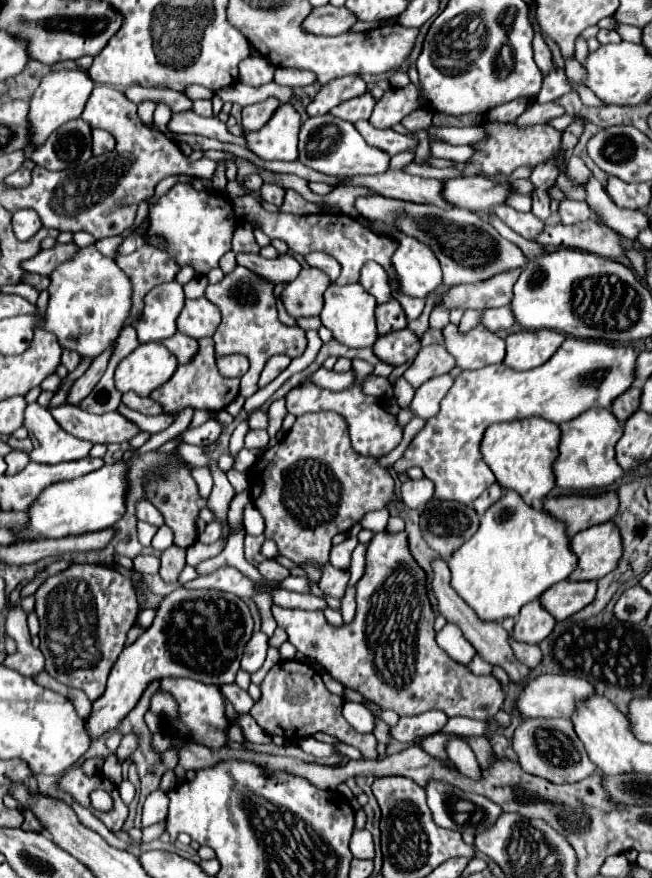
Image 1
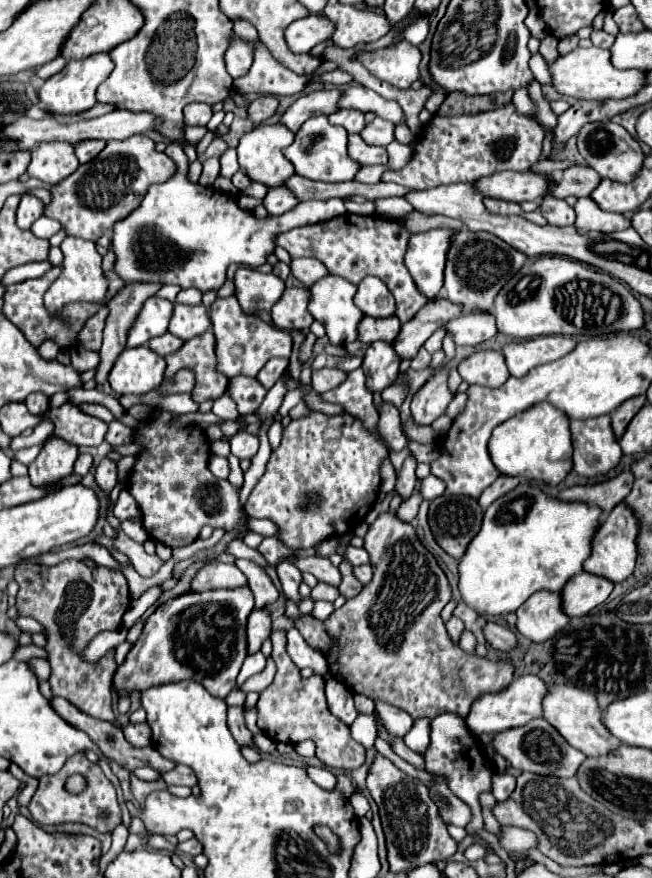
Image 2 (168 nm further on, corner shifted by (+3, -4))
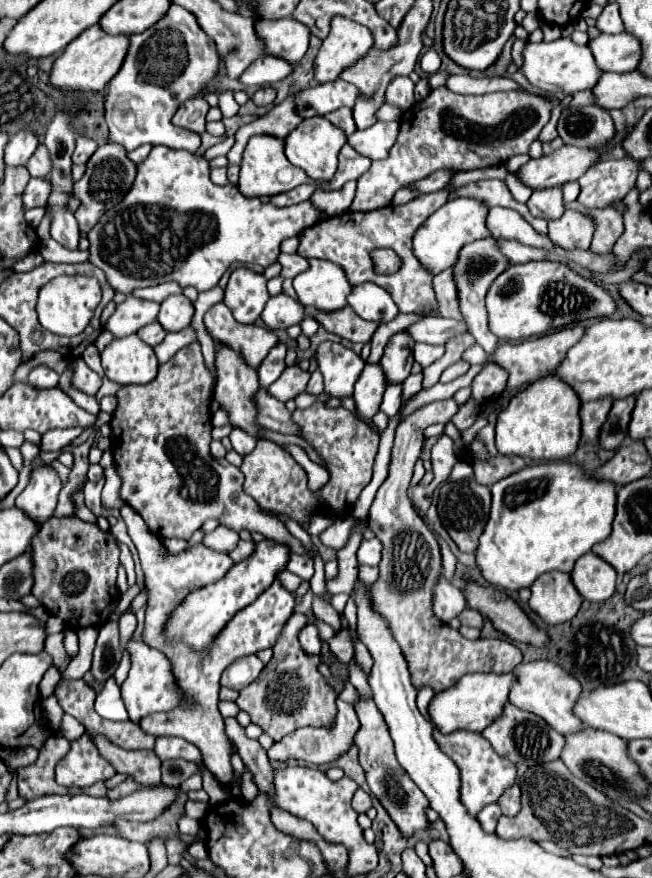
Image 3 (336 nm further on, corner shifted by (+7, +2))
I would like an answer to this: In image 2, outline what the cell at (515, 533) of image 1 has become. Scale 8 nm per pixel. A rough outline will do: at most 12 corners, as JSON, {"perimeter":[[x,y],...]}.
{"perimeter":[[520,482],[460,560],[462,602],[516,612],[592,554],[598,506]]}

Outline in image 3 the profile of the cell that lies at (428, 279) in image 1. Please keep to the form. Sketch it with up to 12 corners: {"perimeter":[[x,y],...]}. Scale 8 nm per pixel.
{"perimeter":[[454,198],[412,238],[414,256],[434,276],[472,240],[490,236],[488,206]]}

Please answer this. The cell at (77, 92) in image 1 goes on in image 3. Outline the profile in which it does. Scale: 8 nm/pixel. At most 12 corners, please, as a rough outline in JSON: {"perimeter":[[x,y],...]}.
{"perimeter":[[98,24],[54,60],[50,86],[100,92],[118,72],[128,36]]}

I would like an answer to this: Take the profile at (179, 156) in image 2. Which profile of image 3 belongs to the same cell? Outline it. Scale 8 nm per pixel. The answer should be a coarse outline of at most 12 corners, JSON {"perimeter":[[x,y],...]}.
{"perimeter":[[154,146],[90,230],[90,262],[130,294],[198,292],[270,266],[316,224]]}

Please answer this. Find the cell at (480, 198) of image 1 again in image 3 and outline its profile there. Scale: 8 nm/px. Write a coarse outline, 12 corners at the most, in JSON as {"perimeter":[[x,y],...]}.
{"perimeter":[[574,146],[530,160],[516,178],[530,190],[578,180],[600,152]]}

